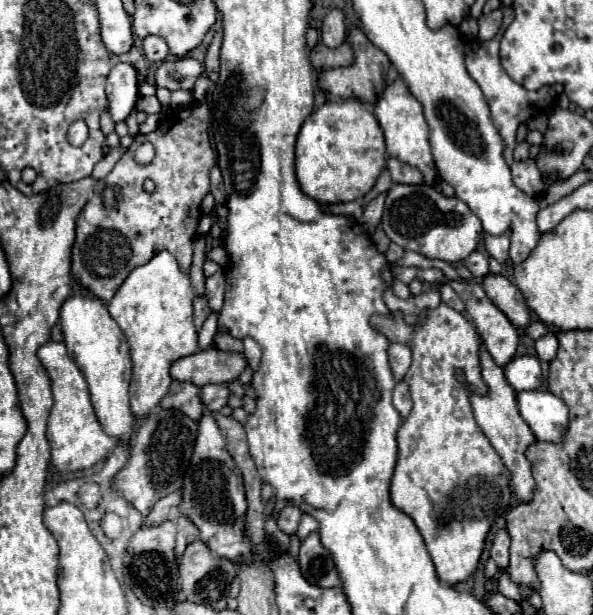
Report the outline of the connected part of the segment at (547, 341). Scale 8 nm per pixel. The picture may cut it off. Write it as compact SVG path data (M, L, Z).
M548 333L536 341L536 353L540 361L550 363L556 357L556 351L558 351L558 339L554 333Z

